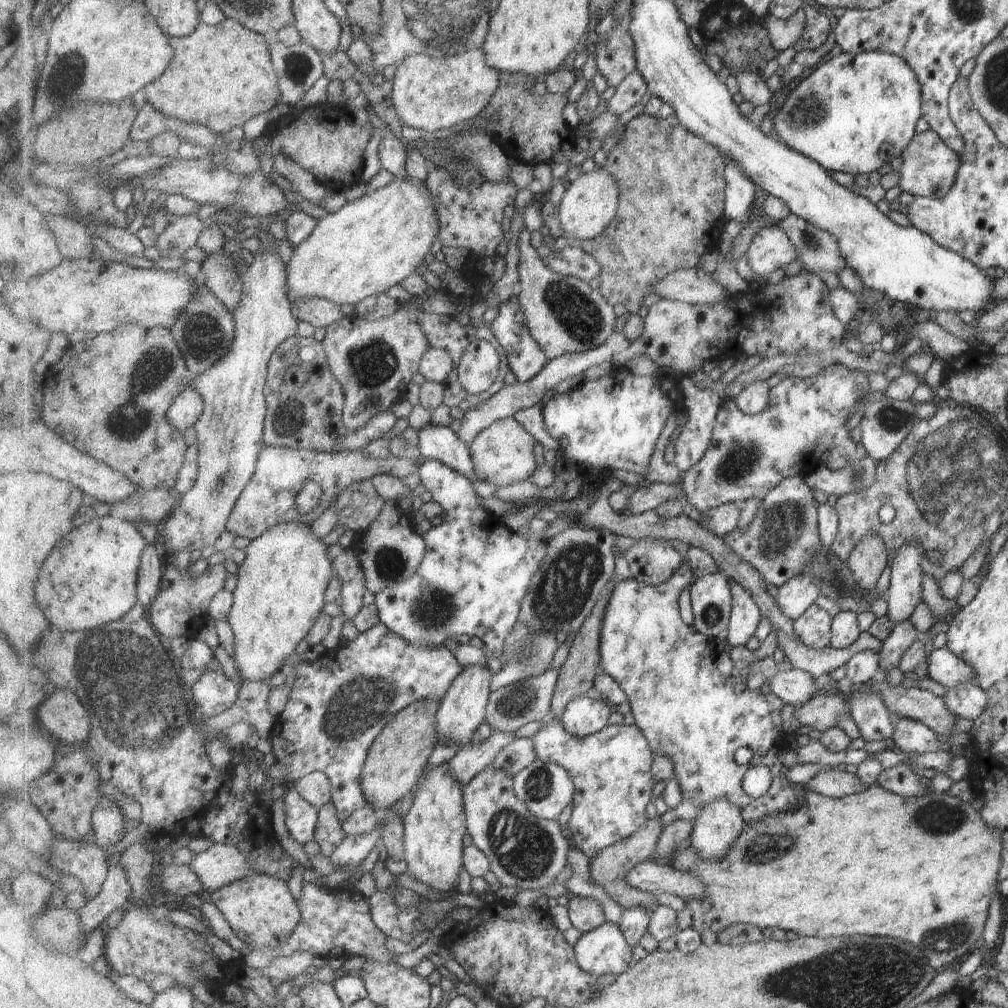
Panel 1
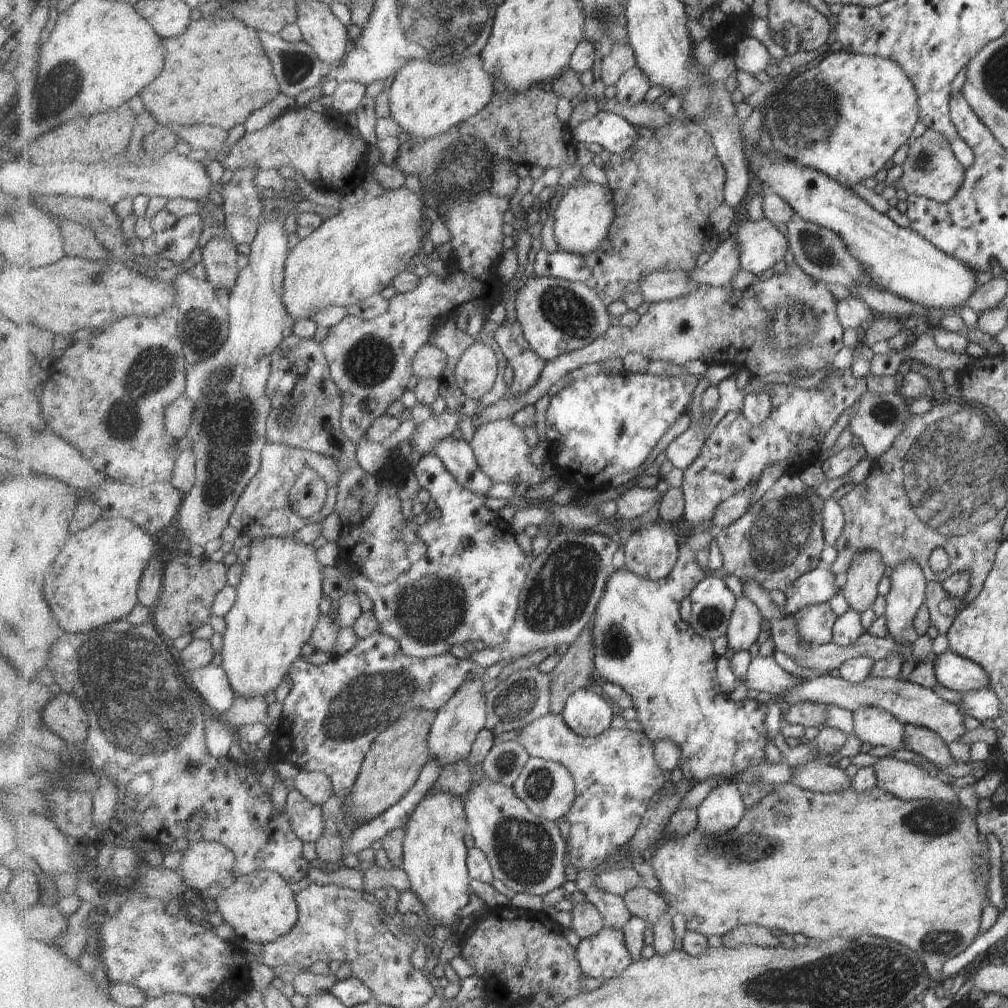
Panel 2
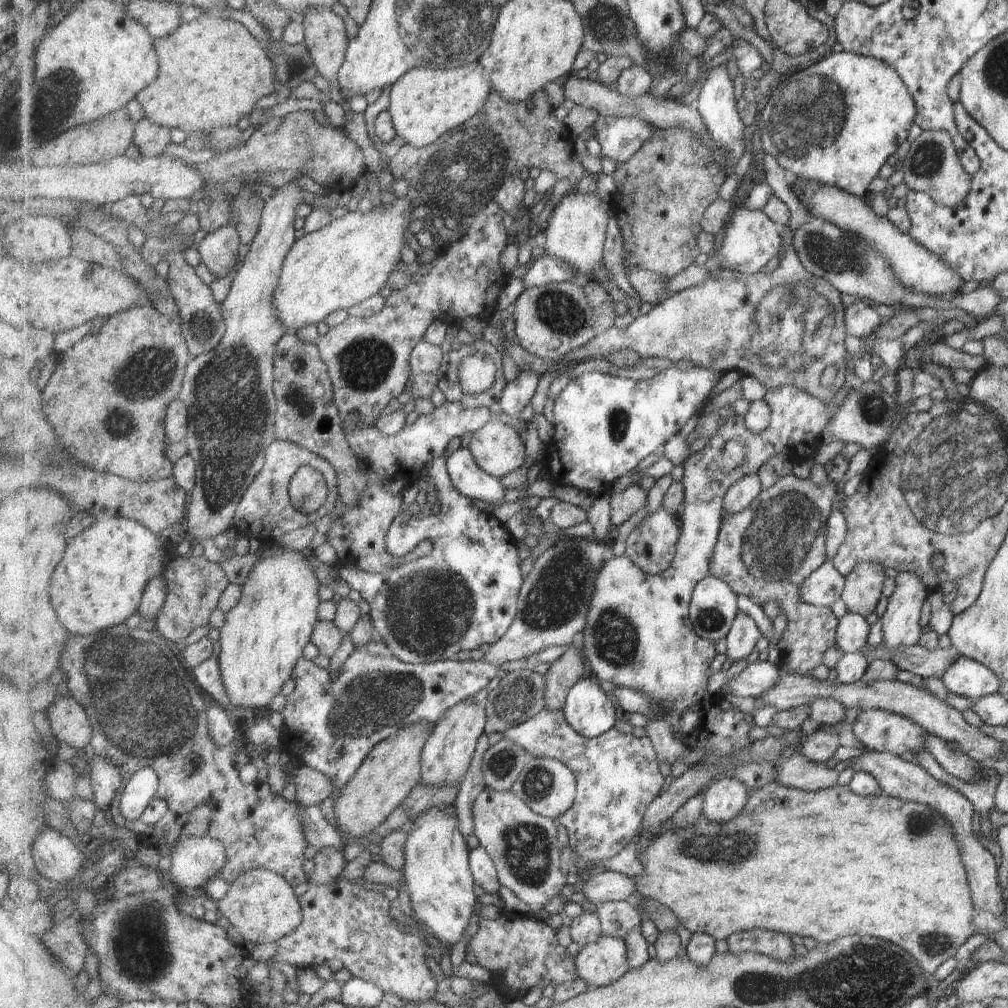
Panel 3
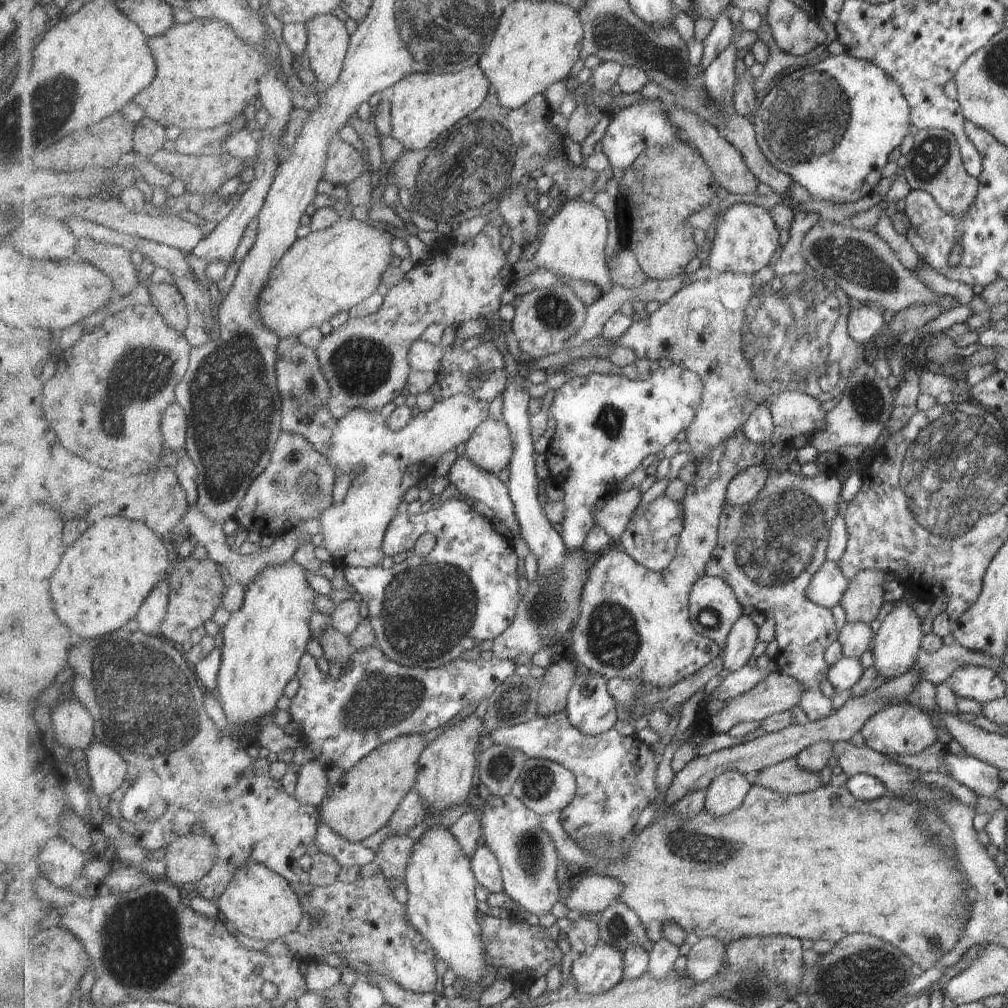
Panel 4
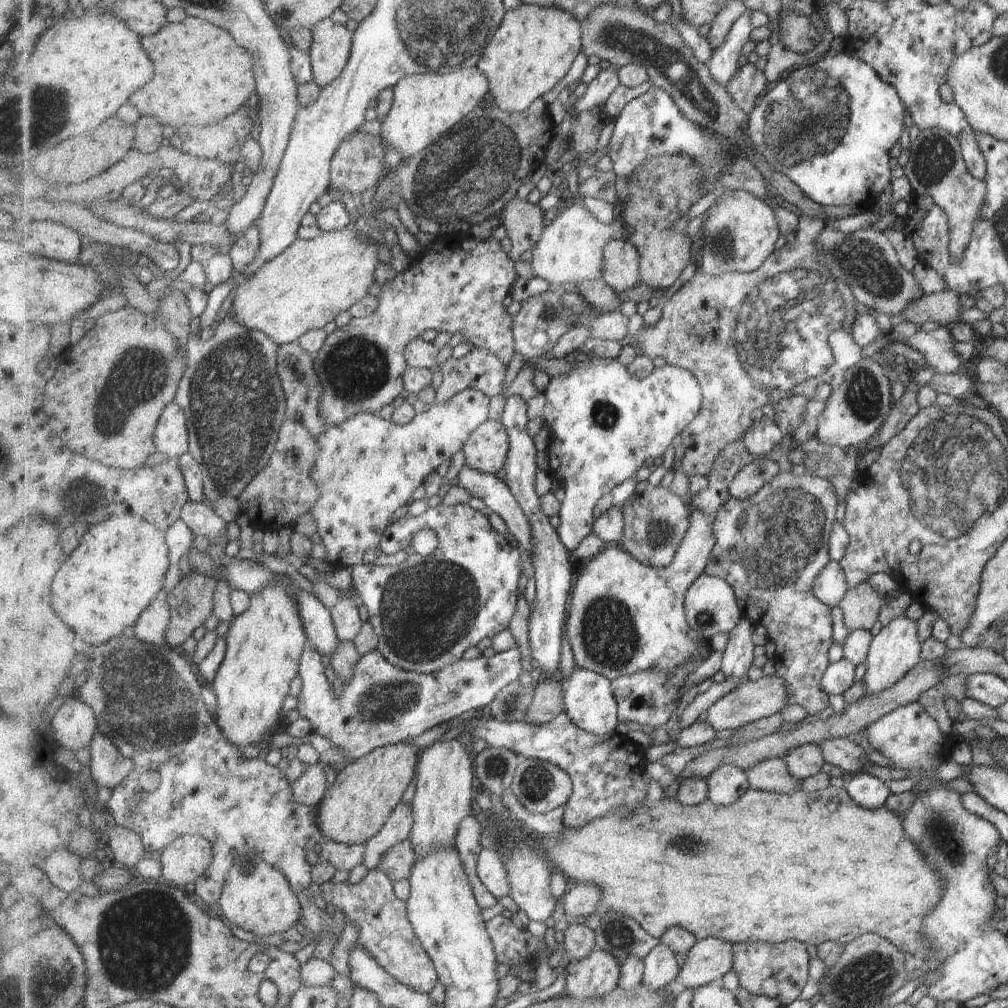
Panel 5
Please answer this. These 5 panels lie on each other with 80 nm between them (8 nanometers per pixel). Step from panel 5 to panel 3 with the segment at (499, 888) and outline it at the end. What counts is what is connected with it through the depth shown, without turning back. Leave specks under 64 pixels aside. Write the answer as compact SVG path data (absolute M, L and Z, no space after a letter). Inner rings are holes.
M478 846L470 851L470 867L478 888L486 893L499 892L499 886L502 884L498 877L498 870L485 847Z

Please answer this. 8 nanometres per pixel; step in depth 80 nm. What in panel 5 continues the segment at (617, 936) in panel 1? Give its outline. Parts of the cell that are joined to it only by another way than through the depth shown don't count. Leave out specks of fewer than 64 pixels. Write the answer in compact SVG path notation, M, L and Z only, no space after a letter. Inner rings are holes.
M595 948L587 958L573 961L567 968L567 996L578 999L605 998L620 984L622 964L606 950Z

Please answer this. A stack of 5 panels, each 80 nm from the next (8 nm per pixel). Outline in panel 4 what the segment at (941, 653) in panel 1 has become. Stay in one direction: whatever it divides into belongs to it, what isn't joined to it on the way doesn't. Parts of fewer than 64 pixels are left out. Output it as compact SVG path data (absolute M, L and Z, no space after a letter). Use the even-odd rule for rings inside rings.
M983 667L956 668L948 676L947 684L956 697L973 699L978 703L1004 696L1004 682L997 672Z

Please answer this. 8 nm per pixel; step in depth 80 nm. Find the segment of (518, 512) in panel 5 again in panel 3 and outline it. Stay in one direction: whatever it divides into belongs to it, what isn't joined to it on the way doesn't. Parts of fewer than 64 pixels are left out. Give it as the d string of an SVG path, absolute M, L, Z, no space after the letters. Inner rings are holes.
M460 446L450 452L446 463L452 481L461 494L473 500L493 502L497 506L505 502L505 489L501 480L477 464L469 447Z

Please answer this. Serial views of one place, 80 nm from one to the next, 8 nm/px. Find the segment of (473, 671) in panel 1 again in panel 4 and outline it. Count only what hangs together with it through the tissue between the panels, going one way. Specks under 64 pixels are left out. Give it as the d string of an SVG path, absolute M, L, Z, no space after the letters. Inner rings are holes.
M469 715L449 725L434 741L426 745L420 758L418 784L415 786L430 806L430 814L447 806L465 804L477 781L479 743L485 735L483 718Z

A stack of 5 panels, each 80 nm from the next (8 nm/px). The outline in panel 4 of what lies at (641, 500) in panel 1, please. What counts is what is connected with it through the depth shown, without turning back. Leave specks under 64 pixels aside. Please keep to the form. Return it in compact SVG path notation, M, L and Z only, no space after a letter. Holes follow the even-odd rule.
M636 489L617 493L606 502L602 509L595 512L596 522L599 523L617 544L626 528L630 525L633 512L641 504L641 492Z

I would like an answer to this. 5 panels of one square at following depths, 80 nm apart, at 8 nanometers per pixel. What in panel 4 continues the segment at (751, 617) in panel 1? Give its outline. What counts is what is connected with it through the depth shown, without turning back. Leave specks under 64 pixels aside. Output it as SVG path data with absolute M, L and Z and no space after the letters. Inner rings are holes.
M742 614L729 633L722 656L724 668L731 673L743 668L751 660L758 640L759 627L747 614Z

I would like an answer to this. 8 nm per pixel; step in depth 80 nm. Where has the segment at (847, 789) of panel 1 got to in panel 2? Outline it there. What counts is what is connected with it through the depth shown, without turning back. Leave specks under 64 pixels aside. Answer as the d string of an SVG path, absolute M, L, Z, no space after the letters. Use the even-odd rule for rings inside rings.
M817 761L797 765L793 783L798 787L821 793L838 793L850 788L850 778L836 764L825 765Z

